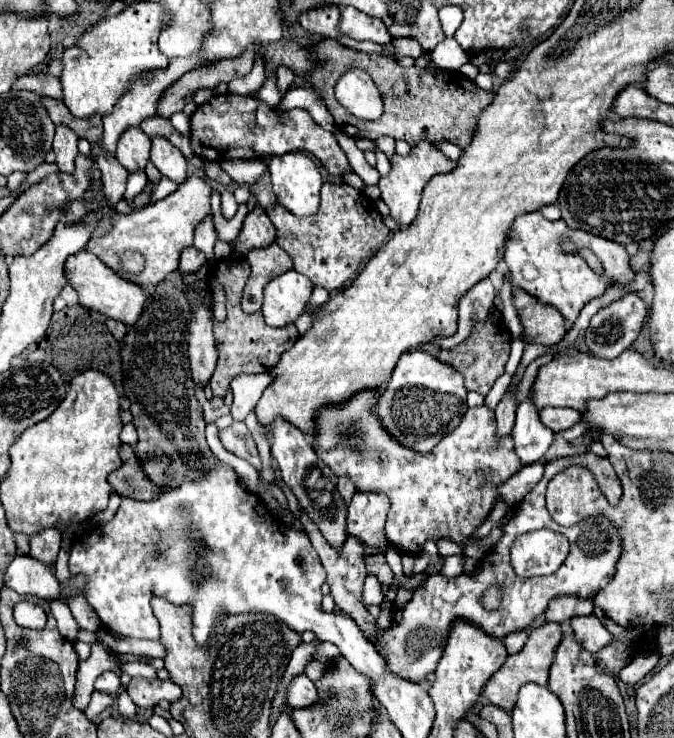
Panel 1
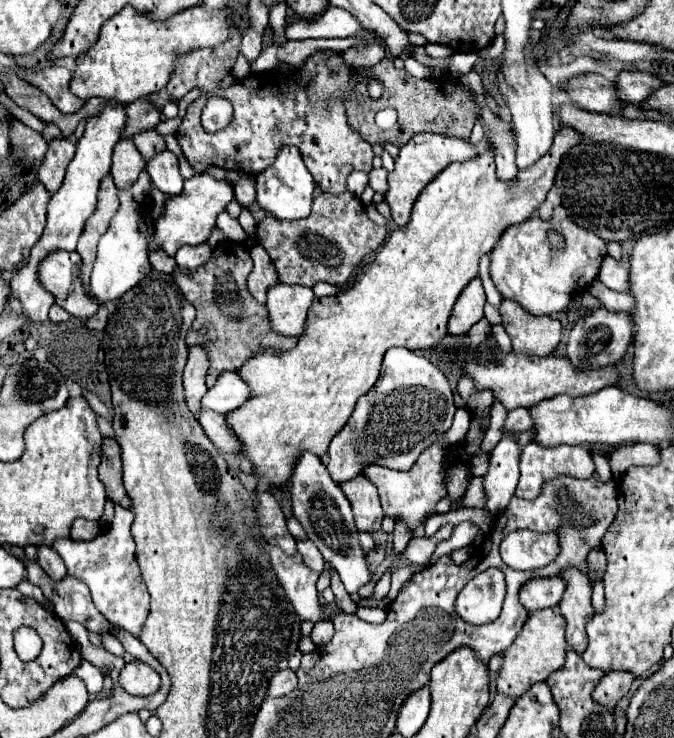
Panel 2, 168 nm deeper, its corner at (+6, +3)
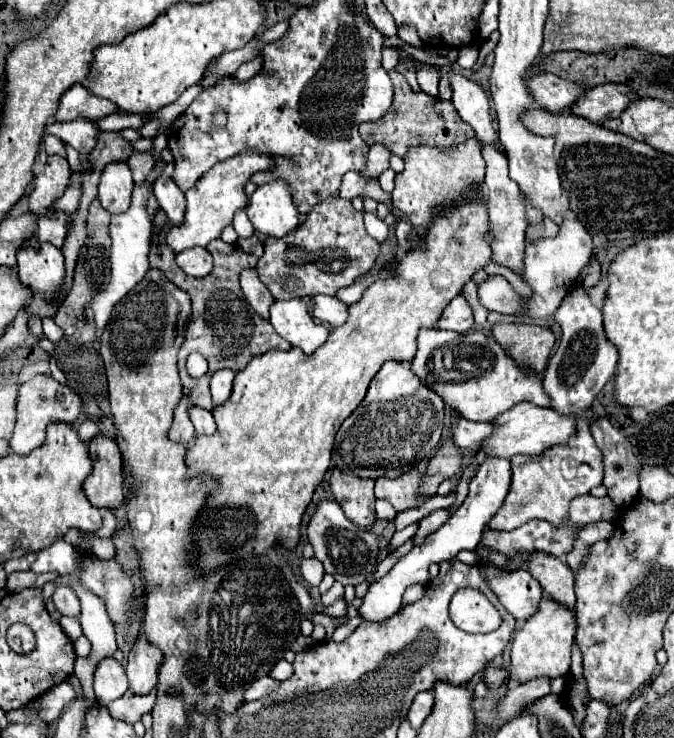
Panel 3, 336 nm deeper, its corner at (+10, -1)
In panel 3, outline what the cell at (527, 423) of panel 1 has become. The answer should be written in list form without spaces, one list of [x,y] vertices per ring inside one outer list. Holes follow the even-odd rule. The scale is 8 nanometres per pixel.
[[[486,458],[478,470],[478,474],[470,482],[470,492],[464,500],[464,504],[450,516],[450,520],[440,526],[436,532],[426,536],[426,540],[420,546],[414,546],[402,560],[396,562],[396,566],[378,582],[370,586],[370,590],[364,596],[362,606],[358,608],[360,614],[370,622],[384,622],[402,606],[402,594],[412,584],[426,584],[428,580],[428,566],[432,562],[444,562],[456,558],[460,550],[476,550],[478,542],[482,540],[482,532],[490,518],[500,510],[504,504],[504,498],[508,496],[512,480],[512,468],[510,460],[506,458]]]

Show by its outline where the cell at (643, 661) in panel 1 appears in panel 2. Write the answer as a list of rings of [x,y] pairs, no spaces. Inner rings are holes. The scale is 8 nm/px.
[[[608,672],[594,688],[592,698],[596,700],[596,704],[604,704],[604,708],[614,712],[618,700],[624,694],[628,694],[632,682],[634,682],[634,676],[630,672]]]

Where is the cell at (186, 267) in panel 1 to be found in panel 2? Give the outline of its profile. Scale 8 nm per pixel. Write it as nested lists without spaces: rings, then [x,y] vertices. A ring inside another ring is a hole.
[[[200,244],[200,246],[184,246],[176,252],[176,264],[184,270],[196,270],[198,266],[206,264],[208,258],[212,256],[212,248],[208,244]]]

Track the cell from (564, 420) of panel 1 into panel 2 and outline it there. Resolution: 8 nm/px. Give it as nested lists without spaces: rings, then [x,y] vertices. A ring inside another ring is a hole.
[[[516,408],[516,410],[510,410],[506,414],[506,420],[502,424],[502,434],[516,434],[516,432],[526,432],[528,428],[532,428],[532,416],[526,408]]]

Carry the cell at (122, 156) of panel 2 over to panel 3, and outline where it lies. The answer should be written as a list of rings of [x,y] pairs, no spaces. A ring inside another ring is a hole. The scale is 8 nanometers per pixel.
[[[110,162],[102,170],[98,198],[110,214],[124,212],[130,204],[132,188],[134,188],[134,182],[132,182],[132,172],[130,172],[128,164],[126,162]]]

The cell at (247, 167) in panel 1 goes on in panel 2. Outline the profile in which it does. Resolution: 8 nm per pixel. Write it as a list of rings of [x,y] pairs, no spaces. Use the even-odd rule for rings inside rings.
[[[242,174],[242,180],[234,186],[234,194],[236,194],[236,202],[242,208],[250,208],[252,202],[256,200],[256,180],[254,180],[254,176]]]

